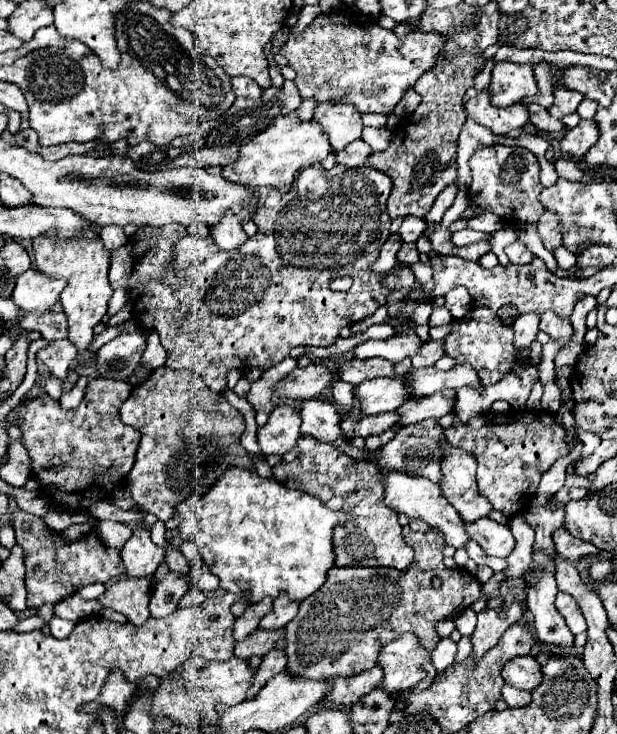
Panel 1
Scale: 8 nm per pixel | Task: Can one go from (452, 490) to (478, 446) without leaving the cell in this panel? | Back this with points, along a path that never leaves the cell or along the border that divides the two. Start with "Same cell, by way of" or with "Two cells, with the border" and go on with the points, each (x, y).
Two cells, with the border (446, 443), (467, 451), (476, 458), (478, 491), (481, 493), (481, 496), (484, 496), (493, 504), (494, 509)

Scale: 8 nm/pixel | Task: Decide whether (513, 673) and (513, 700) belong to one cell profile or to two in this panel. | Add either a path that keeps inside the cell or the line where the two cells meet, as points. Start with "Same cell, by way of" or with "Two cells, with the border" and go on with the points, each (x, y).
Two cells, with the border (504, 683), (510, 684), (511, 686), (514, 686), (515, 688), (521, 690), (530, 691)

